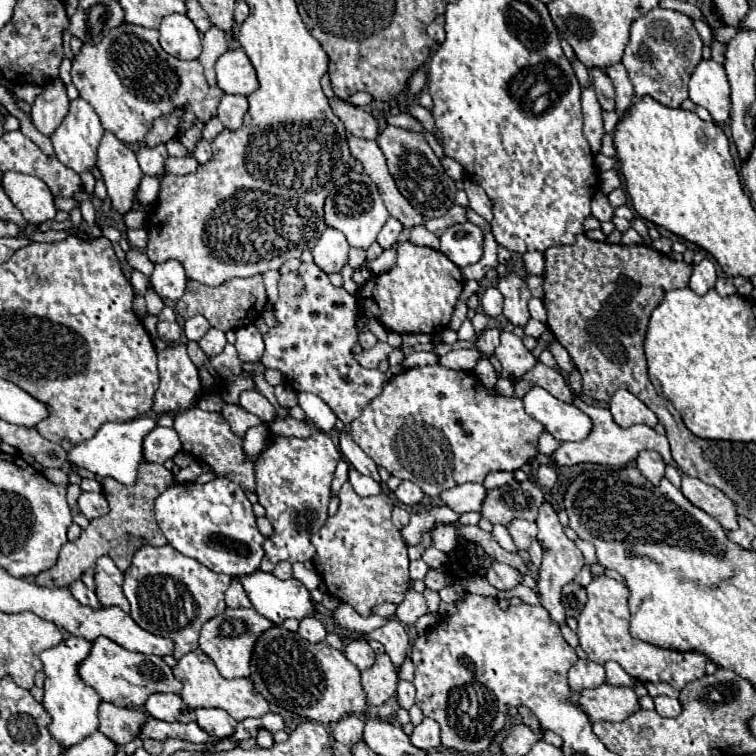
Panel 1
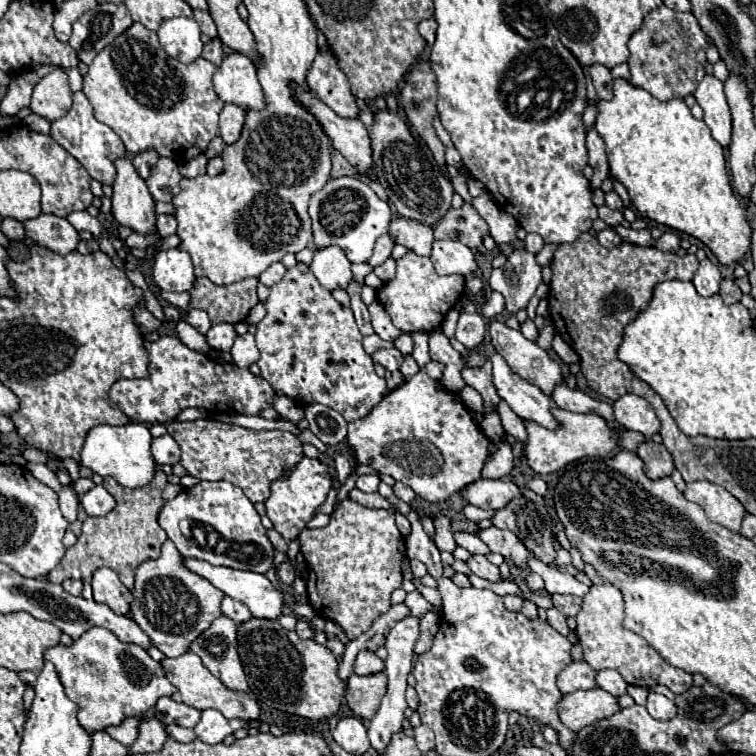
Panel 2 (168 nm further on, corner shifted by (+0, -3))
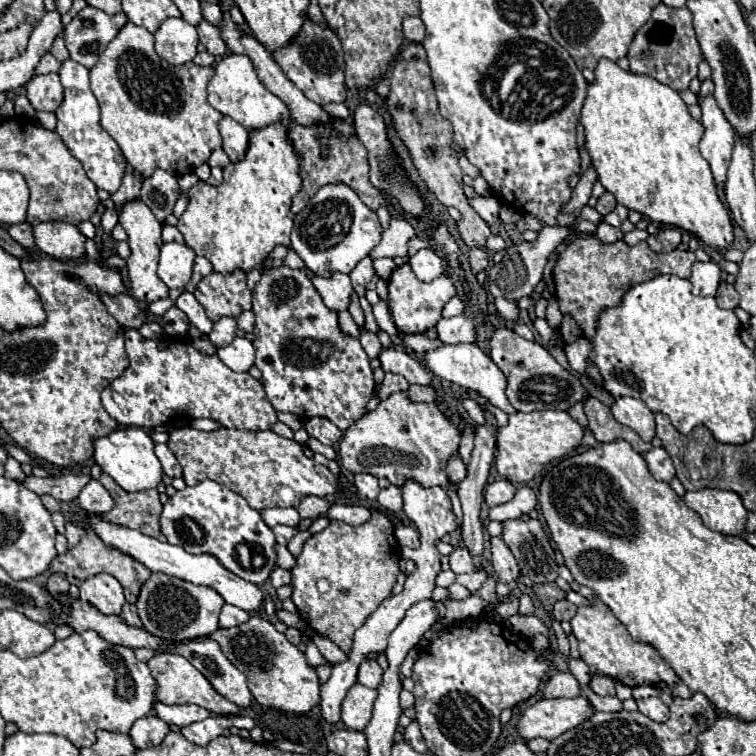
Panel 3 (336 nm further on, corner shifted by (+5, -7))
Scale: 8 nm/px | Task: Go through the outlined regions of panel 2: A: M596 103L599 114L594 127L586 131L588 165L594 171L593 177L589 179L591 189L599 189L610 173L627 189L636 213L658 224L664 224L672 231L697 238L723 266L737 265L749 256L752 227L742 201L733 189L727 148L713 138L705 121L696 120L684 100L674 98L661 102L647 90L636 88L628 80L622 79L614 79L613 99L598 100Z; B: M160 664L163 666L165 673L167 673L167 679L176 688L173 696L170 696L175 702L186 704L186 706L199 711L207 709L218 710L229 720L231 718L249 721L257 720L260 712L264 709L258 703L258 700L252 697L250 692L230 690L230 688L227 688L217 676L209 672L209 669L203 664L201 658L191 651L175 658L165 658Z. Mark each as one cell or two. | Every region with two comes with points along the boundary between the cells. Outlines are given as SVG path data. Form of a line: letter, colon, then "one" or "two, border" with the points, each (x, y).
A: two, border (594, 126), (603, 141), (610, 172)
B: one

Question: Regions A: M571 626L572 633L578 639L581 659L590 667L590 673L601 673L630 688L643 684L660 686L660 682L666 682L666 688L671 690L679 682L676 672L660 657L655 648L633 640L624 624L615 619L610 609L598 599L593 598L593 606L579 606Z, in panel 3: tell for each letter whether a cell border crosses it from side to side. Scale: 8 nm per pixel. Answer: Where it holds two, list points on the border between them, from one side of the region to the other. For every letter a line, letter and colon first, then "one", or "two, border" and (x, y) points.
A: one

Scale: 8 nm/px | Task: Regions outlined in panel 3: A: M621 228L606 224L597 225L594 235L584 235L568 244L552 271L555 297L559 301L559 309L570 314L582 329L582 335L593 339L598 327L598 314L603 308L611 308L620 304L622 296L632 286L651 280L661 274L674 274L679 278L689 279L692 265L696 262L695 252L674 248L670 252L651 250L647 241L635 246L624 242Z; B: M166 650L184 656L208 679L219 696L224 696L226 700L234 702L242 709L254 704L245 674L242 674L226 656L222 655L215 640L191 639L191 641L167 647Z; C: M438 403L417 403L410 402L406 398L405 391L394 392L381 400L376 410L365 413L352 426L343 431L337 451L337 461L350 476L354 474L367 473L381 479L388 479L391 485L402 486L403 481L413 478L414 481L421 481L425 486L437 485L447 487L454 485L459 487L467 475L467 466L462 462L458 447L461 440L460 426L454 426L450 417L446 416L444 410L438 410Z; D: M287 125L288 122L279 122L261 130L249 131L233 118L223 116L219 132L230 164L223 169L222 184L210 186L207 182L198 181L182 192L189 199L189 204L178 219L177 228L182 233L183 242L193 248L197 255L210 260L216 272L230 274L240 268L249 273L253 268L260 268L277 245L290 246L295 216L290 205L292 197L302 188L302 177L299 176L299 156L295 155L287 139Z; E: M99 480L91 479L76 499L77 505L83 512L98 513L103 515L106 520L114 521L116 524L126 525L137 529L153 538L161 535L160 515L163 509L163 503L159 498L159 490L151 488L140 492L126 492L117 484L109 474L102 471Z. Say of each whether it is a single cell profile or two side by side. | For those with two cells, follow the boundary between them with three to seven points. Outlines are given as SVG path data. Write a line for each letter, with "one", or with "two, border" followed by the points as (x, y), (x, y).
A: two, border (593, 235), (605, 243), (622, 239)
B: one
C: two, border (457, 453), (453, 452), (443, 462), (442, 469), (446, 475), (447, 485)
D: two, border (251, 131), (245, 155), (241, 160), (230, 163)
E: two, border (98, 481), (107, 489), (114, 502), (114, 505), (104, 516)

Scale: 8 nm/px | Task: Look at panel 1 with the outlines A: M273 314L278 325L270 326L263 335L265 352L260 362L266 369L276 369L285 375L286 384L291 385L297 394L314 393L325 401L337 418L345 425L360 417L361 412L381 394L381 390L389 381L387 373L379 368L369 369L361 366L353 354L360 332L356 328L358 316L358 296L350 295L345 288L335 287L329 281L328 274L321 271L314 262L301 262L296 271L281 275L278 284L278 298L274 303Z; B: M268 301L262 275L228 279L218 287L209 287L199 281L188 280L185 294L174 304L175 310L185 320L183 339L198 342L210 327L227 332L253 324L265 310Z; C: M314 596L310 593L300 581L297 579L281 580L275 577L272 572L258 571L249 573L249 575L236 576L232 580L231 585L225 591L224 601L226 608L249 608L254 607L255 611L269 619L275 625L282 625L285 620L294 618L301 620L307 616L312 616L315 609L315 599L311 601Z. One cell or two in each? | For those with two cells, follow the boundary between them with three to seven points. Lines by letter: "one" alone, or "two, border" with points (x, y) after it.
A: one
B: two, border (185, 320), (194, 314), (200, 314), (212, 326)
C: two, border (235, 579), (241, 585), (251, 606)

